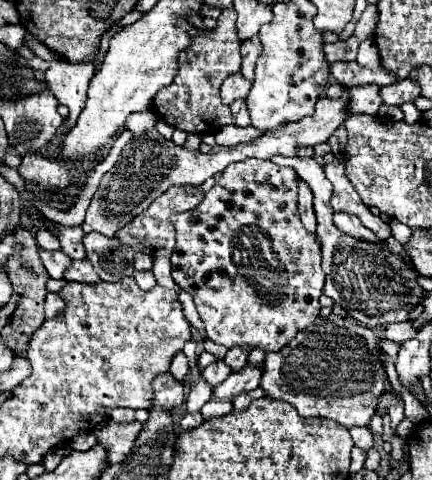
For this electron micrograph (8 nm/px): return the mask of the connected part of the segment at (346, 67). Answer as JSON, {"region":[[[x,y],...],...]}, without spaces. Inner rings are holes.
{"region":[[[333,62],[331,64],[331,74],[333,78],[343,84],[343,86],[363,86],[363,84],[379,84],[387,86],[393,84],[397,78],[395,74],[387,74],[387,70],[379,68],[367,68],[357,62]]]}

